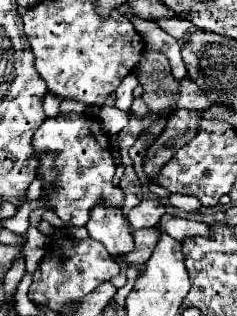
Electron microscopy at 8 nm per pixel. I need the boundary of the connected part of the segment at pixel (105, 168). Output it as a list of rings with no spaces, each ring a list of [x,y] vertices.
[[[59,114],[57,118],[49,118],[35,132],[33,150],[39,158],[37,176],[43,180],[43,206],[53,210],[61,220],[75,220],[75,226],[85,226],[91,208],[103,198],[113,206],[123,204],[123,192],[113,186],[115,164],[109,138],[97,120],[83,114]]]

